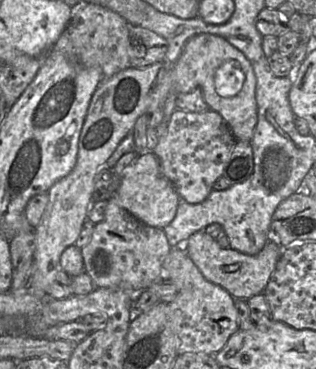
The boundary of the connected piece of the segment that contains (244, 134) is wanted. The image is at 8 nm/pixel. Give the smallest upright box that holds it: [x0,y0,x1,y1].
[29,33,258,298]

